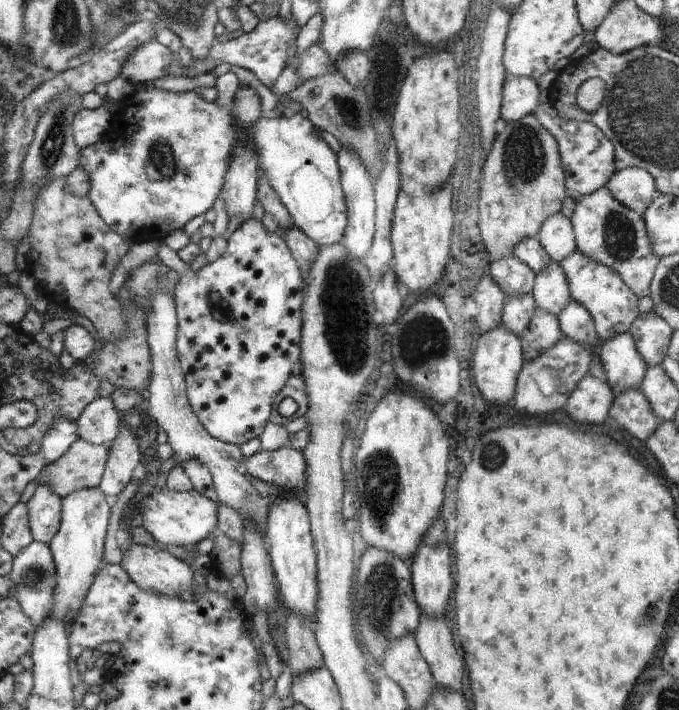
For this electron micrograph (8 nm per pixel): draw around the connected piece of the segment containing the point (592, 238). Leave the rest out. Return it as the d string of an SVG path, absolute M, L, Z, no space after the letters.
M602 186L600 190L576 200L571 222L577 251L594 260L594 263L604 264L620 274L624 284L638 299L650 295L650 284L656 266L660 263L660 256L654 254L648 242L648 232L642 215L626 208L610 194L606 186Z

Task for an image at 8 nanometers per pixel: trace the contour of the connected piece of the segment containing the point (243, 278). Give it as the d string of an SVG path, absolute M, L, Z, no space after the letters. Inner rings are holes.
M250 218L248 222L244 222L232 236L227 240L226 252L215 262L210 262L204 268L193 271L191 264L185 263L179 258L176 252L173 252L165 244L158 246L157 257L167 268L178 274L178 282L176 282L174 301L176 302L176 314L178 314L178 336L176 347L179 355L179 362L182 373L184 374L186 384L186 394L189 401L190 409L196 416L196 419L202 424L202 427L212 436L212 438L226 442L226 444L236 444L241 446L253 438L260 437L266 424L268 424L271 416L274 396L278 396L278 392L286 386L288 376L297 372L296 362L299 360L300 342L302 342L302 300L304 300L305 282L302 280L300 270L296 264L296 260L292 257L288 246L283 238L278 234L270 234L265 230L262 223L254 218Z

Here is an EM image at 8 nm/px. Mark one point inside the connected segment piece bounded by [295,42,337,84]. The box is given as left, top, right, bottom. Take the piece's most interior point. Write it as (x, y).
(314, 62)

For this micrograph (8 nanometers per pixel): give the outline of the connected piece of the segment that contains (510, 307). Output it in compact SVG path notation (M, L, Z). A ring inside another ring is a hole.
M526 294L526 296L512 296L507 298L503 307L501 324L504 324L506 330L514 330L516 336L521 336L522 332L528 328L532 316L536 311L534 296Z

